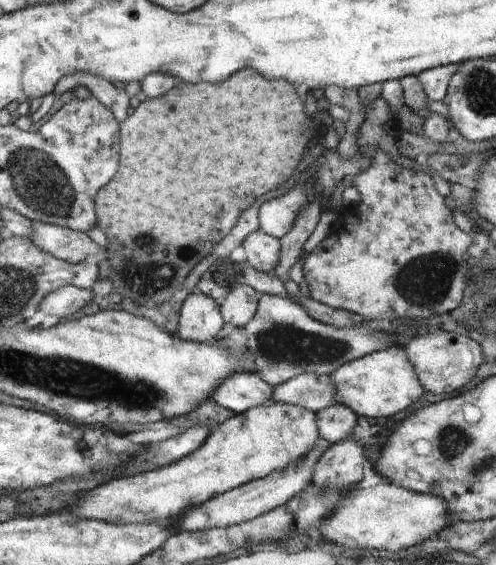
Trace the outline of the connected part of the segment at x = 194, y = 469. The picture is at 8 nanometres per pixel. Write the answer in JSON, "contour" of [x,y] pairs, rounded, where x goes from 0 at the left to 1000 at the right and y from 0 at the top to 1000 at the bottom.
{"contour":[[[550,712],[510,720],[494,731],[470,735],[438,758],[429,759],[411,788],[397,795],[385,807],[357,816],[355,821],[333,823],[325,830],[308,830],[306,835],[276,837],[276,841],[240,842],[216,848],[200,855],[183,873],[169,873],[169,880],[155,887],[155,894],[137,897],[143,908],[155,908],[155,915],[171,915],[190,922],[218,926],[329,926],[341,929],[357,915],[381,901],[411,894],[429,880],[446,878],[446,873],[462,871],[506,851],[534,846],[548,837],[579,835],[583,828],[595,828],[605,816],[637,793],[645,781],[643,742],[631,727],[575,713]]]}

